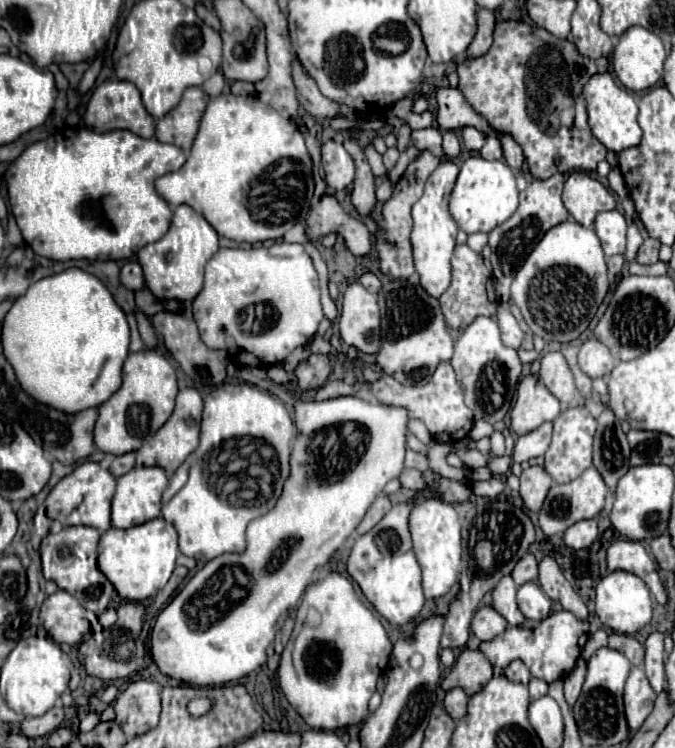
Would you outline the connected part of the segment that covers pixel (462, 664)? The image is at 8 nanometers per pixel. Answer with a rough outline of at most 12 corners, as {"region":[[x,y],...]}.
{"region":[[464,648],[442,680],[476,694],[492,678],[492,664],[480,650]]}

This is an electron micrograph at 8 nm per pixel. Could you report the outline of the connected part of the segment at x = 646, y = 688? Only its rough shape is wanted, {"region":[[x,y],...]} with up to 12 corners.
{"region":[[644,670],[626,680],[624,710],[632,732],[654,708],[656,692]]}

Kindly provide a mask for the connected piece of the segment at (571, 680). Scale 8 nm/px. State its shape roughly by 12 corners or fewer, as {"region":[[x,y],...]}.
{"region":[[578,658],[564,678],[564,694],[574,706],[586,676],[586,660]]}

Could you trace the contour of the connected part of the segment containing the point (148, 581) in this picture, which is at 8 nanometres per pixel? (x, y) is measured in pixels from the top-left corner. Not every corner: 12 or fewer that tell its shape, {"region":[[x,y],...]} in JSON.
{"region":[[164,518],[98,544],[118,596],[156,596],[174,572],[178,534]]}

